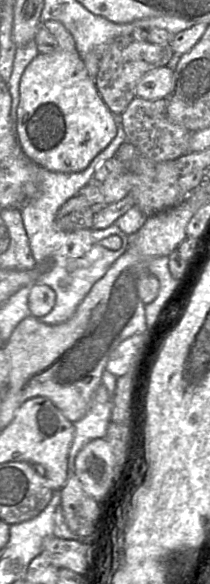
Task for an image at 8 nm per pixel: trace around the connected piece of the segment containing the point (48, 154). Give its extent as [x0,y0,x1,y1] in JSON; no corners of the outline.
[16,20,119,173]

